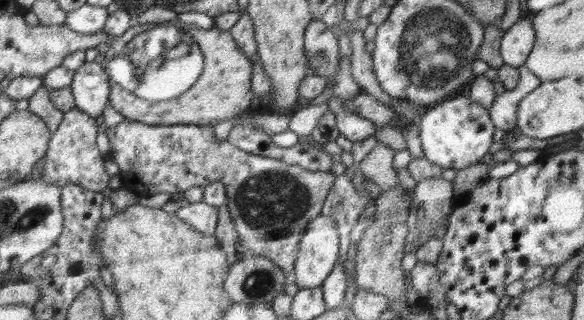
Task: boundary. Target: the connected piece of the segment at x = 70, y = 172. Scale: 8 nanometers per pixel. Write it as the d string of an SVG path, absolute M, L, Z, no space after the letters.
M77 107L63 114L61 123L52 132L48 141L44 155L45 165L40 176L42 180L61 187L75 183L96 192L101 192L107 187L110 177L103 165L107 157L101 156L97 148L96 138L99 128L95 120Z

